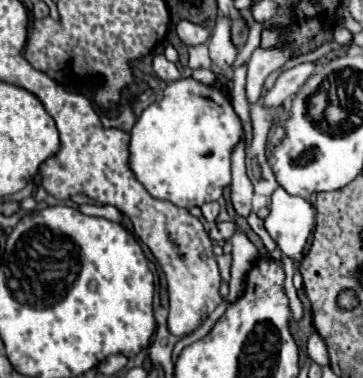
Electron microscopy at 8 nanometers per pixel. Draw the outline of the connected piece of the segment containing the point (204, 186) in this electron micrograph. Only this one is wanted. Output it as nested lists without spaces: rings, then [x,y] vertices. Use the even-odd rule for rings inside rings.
[[[178,79],[164,89],[164,97],[142,111],[130,131],[128,167],[134,177],[156,199],[172,201],[178,207],[200,207],[208,201],[218,201],[224,187],[230,183],[230,153],[242,135],[242,123],[232,109],[228,93],[220,85],[202,85],[196,79]]]

